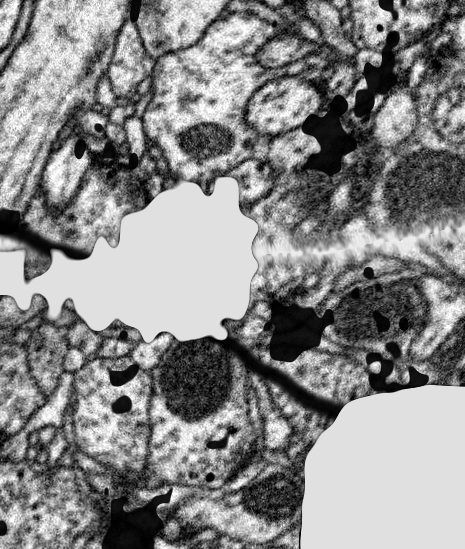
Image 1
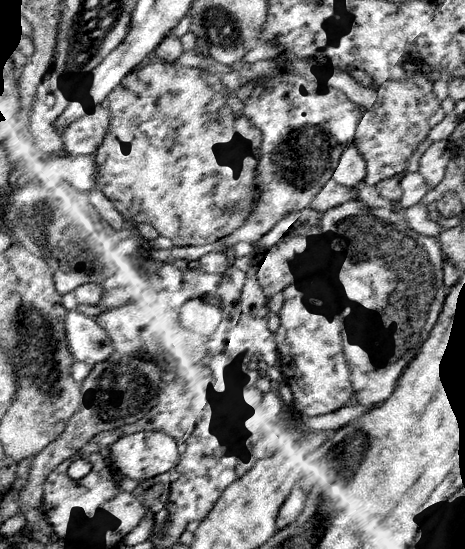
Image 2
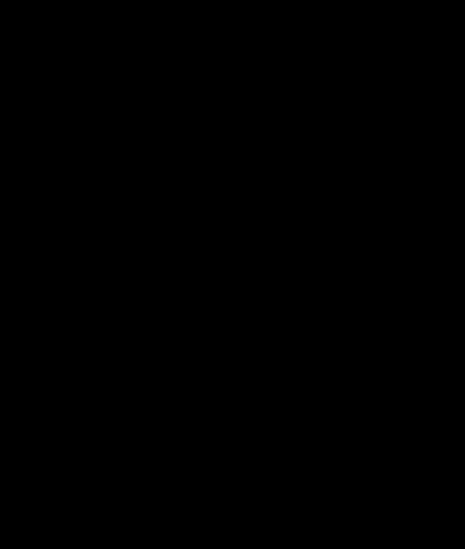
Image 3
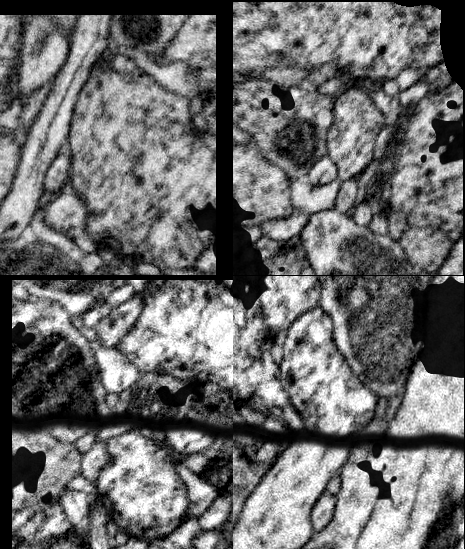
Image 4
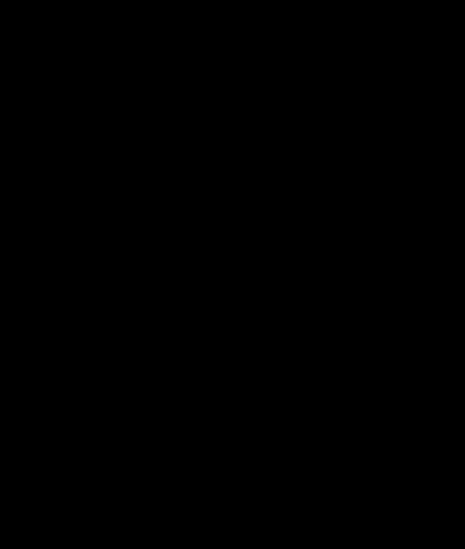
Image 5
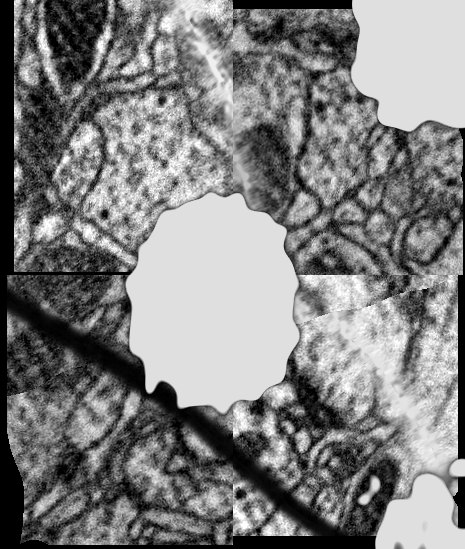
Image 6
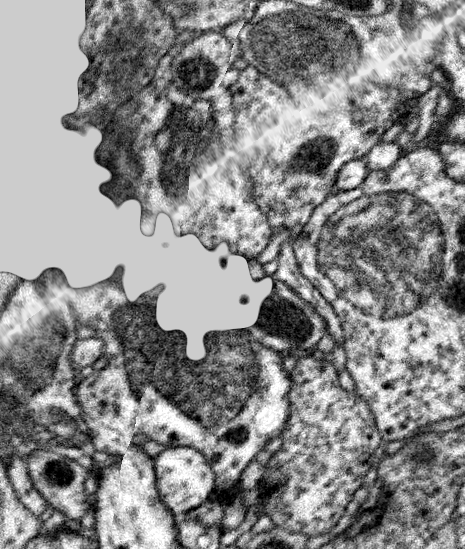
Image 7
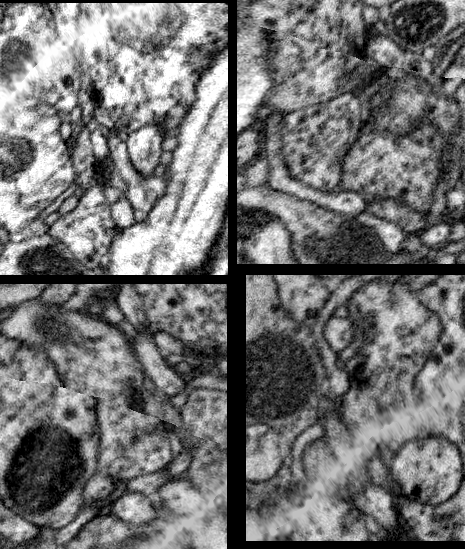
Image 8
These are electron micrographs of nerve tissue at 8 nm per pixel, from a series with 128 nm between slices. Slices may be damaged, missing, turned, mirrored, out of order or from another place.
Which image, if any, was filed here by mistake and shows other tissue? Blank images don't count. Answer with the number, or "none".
none

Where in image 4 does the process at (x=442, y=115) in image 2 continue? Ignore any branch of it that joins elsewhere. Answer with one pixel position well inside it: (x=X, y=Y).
(x=352, y=138)

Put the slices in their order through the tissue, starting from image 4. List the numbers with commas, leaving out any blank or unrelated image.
4, 2, 6, 1, 8, 7

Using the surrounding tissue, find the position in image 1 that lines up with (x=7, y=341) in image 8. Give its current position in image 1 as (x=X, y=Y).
(x=203, y=464)

